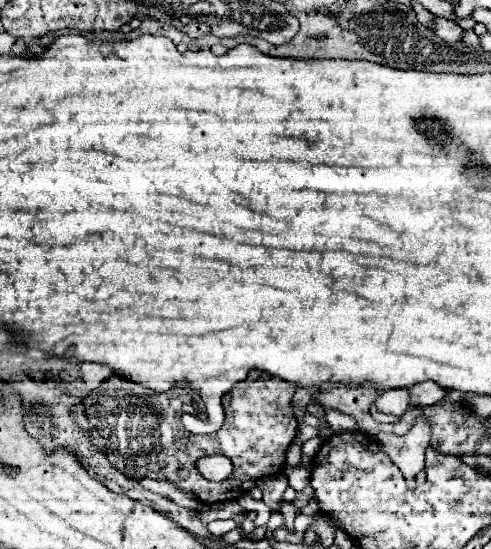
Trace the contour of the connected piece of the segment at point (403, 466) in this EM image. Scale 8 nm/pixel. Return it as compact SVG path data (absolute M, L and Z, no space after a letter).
M417 418L405 436L387 434L381 438L381 450L399 466L407 480L415 478L423 466L423 448L431 440L431 426L427 418Z

